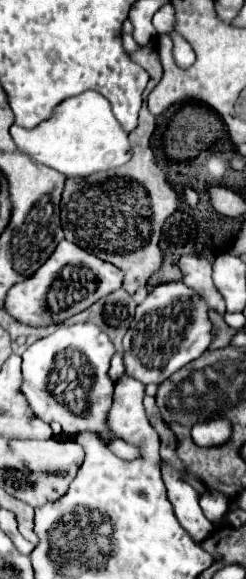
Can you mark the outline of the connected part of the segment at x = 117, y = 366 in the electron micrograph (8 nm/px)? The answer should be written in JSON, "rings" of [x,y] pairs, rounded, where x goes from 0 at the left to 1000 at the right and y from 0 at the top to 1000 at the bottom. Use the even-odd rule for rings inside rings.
{"rings":[[[472,608],[472,611],[455,615],[447,653],[455,653],[455,656],[480,656],[496,646],[504,646],[504,625],[496,625],[496,611],[488,611],[488,608]]]}

